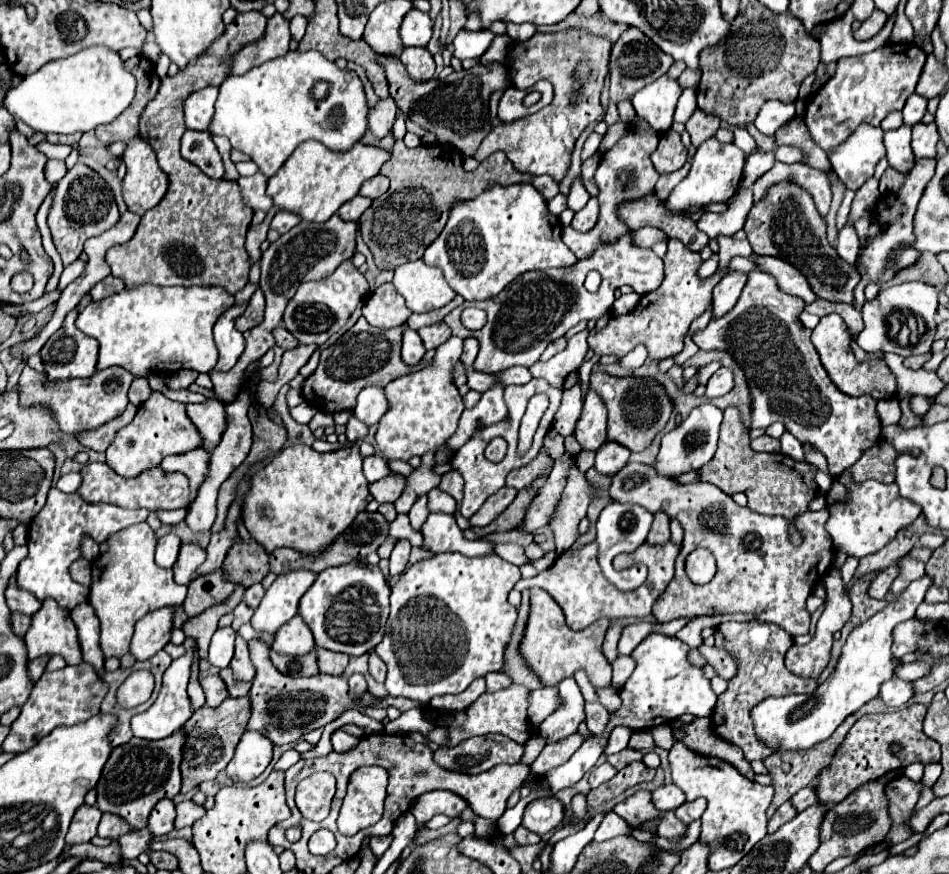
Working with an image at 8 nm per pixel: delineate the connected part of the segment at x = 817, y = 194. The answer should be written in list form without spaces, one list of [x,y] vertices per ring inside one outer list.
[[[779,161],[775,162],[772,169],[752,185],[754,201],[759,202],[772,185],[780,183],[780,181],[786,181],[786,179],[792,179],[798,185],[802,185],[812,195],[812,199],[816,201],[818,213],[822,217],[828,215],[830,187],[828,187],[826,173],[802,163],[786,164]]]

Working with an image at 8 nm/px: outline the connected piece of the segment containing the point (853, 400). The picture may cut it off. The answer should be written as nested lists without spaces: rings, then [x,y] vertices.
[[[750,271],[748,283],[734,305],[732,311],[722,315],[720,319],[712,319],[708,327],[702,333],[696,333],[692,339],[694,343],[704,351],[726,351],[734,357],[736,363],[740,363],[746,383],[752,397],[752,411],[750,411],[750,429],[762,427],[766,429],[772,425],[772,421],[784,423],[784,427],[800,441],[800,443],[812,443],[818,451],[822,451],[828,459],[828,469],[832,475],[840,475],[844,469],[848,469],[854,461],[860,459],[860,455],[876,445],[880,441],[880,419],[876,415],[876,399],[870,395],[862,397],[850,397],[842,393],[832,379],[828,377],[826,369],[820,363],[818,351],[814,349],[810,335],[812,329],[806,329],[800,321],[800,313],[804,311],[804,301],[800,297],[786,295],[778,289],[776,279],[762,271]]]

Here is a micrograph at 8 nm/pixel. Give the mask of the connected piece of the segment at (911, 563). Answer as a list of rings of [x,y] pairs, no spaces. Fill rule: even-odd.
[[[902,557],[900,559],[900,575],[896,577],[896,581],[892,583],[892,595],[900,595],[912,581],[924,577],[924,563],[910,559],[910,557]]]

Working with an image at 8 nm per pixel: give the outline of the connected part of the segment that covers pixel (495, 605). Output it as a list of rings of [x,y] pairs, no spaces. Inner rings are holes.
[[[438,553],[432,559],[410,565],[392,587],[386,633],[376,647],[380,659],[388,665],[384,681],[388,695],[428,703],[436,695],[462,693],[472,679],[484,677],[488,671],[502,671],[504,647],[516,621],[516,609],[508,603],[508,591],[518,579],[518,567],[498,555],[470,559],[462,553]]]

